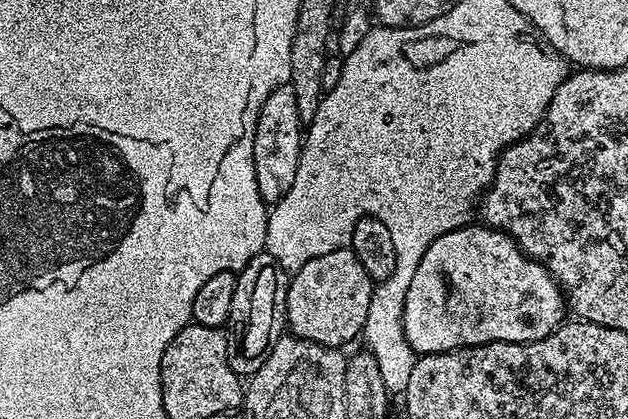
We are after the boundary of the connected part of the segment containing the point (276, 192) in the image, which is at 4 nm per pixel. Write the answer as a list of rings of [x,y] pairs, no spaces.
[[[288,83],[276,87],[260,107],[252,147],[256,187],[263,201],[276,203],[286,194],[288,187],[292,187],[292,179],[296,179],[296,167],[300,163],[303,140],[304,122],[300,119],[300,111],[296,111],[296,91],[292,91]]]

